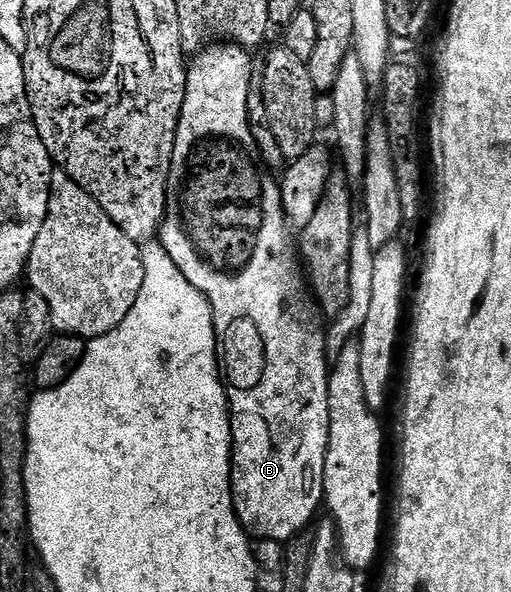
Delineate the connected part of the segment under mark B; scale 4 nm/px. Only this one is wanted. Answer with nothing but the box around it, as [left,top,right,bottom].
[158,43,330,543]

